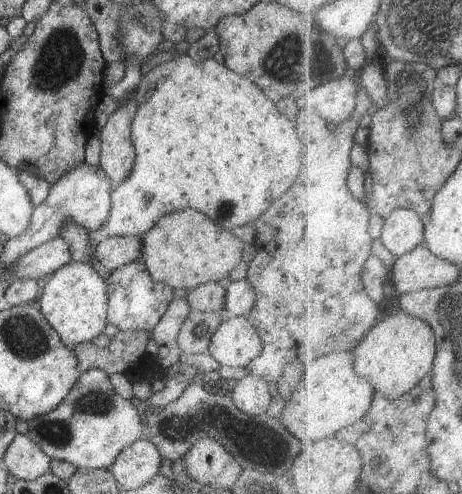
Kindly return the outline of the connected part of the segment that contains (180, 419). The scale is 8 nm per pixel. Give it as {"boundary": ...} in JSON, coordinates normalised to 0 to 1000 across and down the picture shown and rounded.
{"boundary":[[[431,765],[407,779],[381,812],[314,844],[312,887],[320,887],[338,903],[351,927],[366,927],[372,935],[394,929],[431,891],[455,883],[476,895],[526,949],[617,966],[656,901],[595,840],[535,840],[509,822],[483,783],[450,794],[442,789],[439,773]]]}

